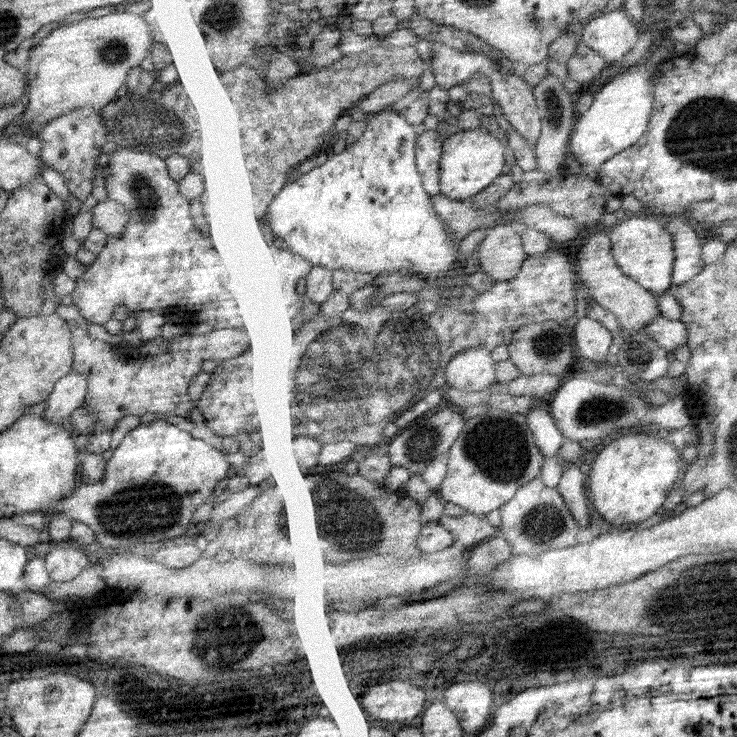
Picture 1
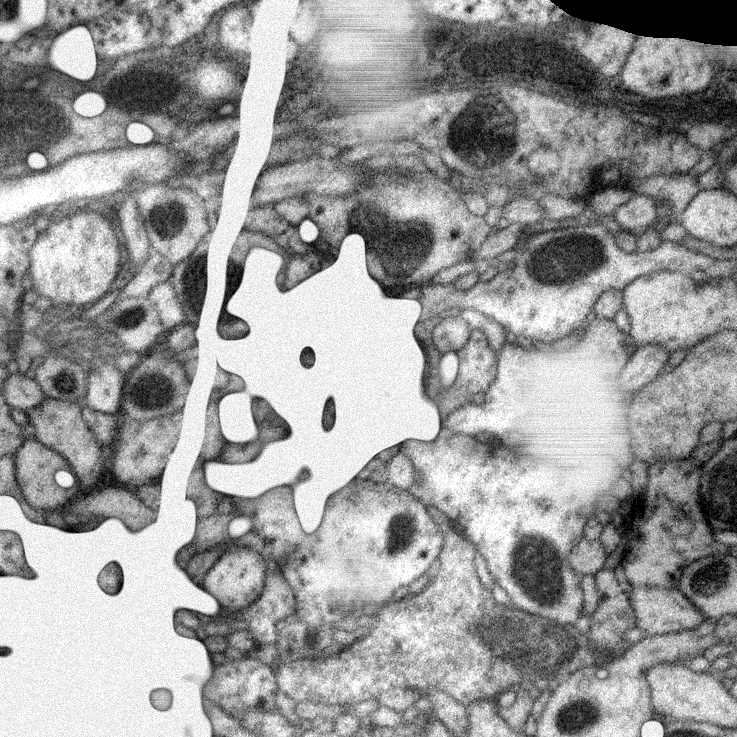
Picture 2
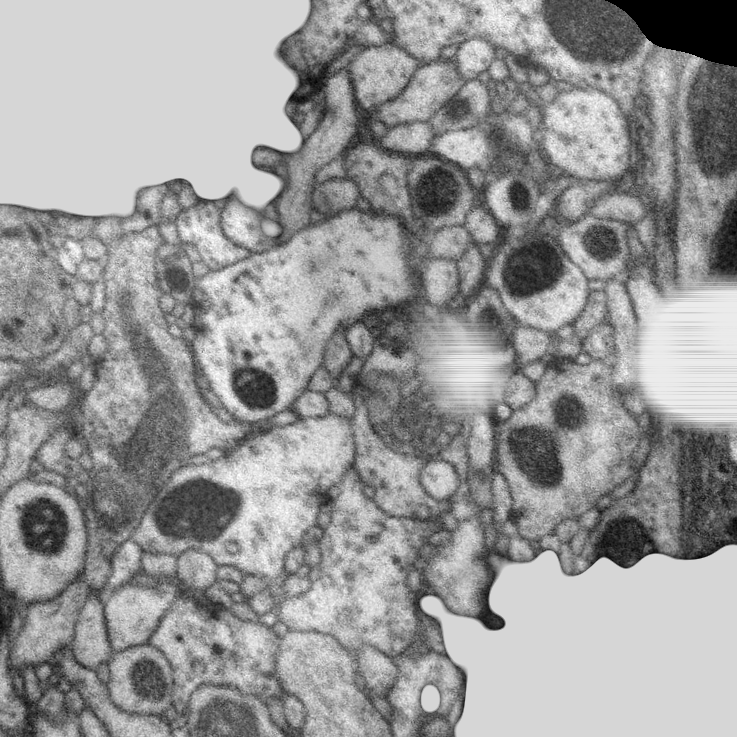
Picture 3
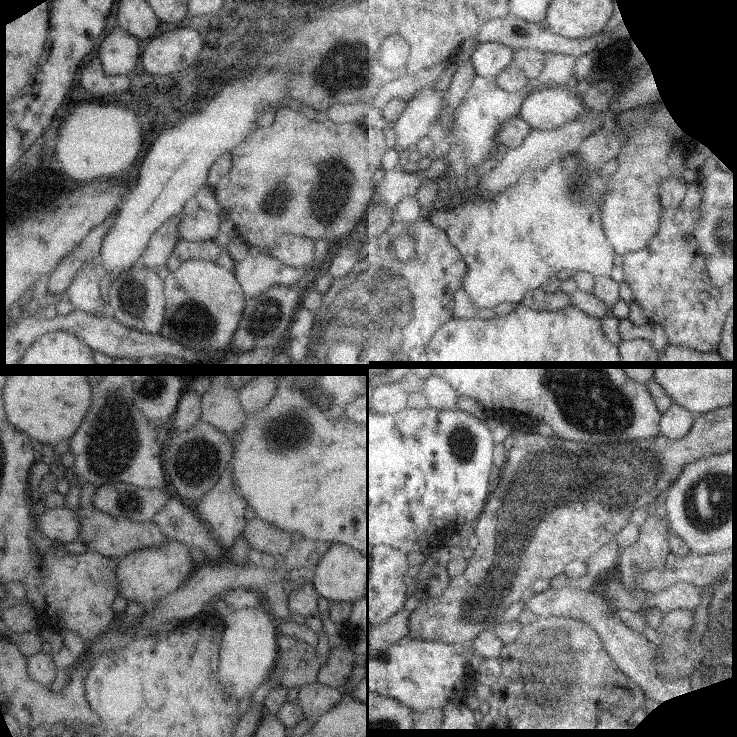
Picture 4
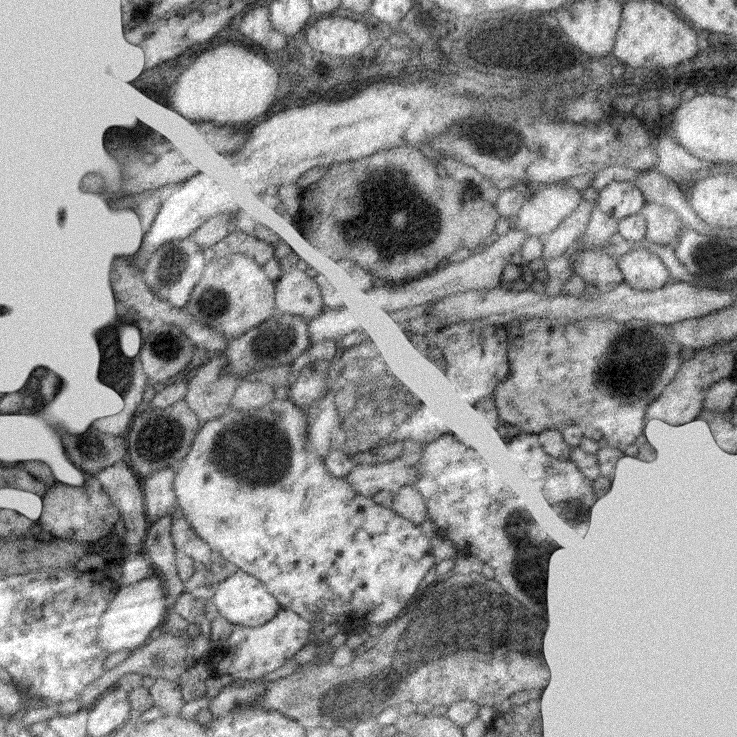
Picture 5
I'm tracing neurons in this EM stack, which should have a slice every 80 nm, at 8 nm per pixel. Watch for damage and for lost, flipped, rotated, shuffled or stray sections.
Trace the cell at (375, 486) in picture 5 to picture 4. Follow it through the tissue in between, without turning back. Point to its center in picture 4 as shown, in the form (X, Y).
(390, 399)

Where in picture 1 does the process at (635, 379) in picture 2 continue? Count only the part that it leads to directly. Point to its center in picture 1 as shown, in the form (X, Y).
(67, 394)

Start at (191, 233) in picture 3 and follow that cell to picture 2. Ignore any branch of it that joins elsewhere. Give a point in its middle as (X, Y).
(277, 601)

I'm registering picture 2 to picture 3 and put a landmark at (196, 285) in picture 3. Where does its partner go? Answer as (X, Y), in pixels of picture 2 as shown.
(315, 614)

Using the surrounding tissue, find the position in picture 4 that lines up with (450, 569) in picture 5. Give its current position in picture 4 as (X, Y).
(510, 441)

